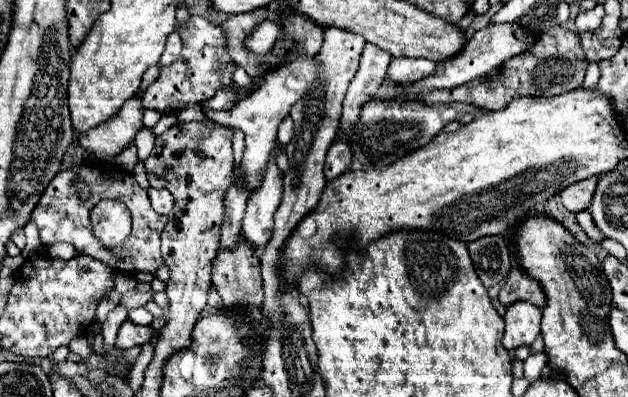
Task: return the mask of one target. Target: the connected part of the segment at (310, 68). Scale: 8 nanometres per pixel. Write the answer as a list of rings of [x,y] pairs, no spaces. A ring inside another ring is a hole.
[[[318,55],[314,57],[298,57],[296,61],[278,67],[274,73],[268,73],[264,77],[264,81],[260,83],[260,87],[248,95],[246,99],[242,99],[238,105],[234,105],[228,111],[210,111],[204,109],[204,113],[208,115],[208,119],[226,125],[226,127],[236,127],[244,133],[246,137],[246,151],[242,157],[242,173],[244,173],[244,185],[248,187],[248,191],[254,191],[260,185],[260,177],[264,175],[264,167],[268,163],[268,155],[274,147],[276,141],[276,133],[278,133],[278,125],[282,123],[284,117],[290,115],[290,107],[308,91],[308,85],[316,79],[316,73],[320,73],[320,61]]]

